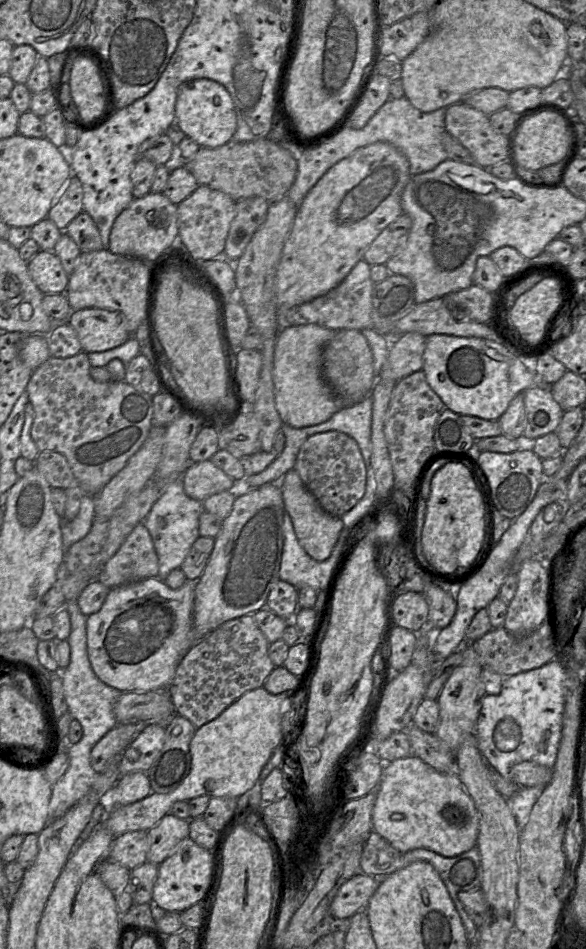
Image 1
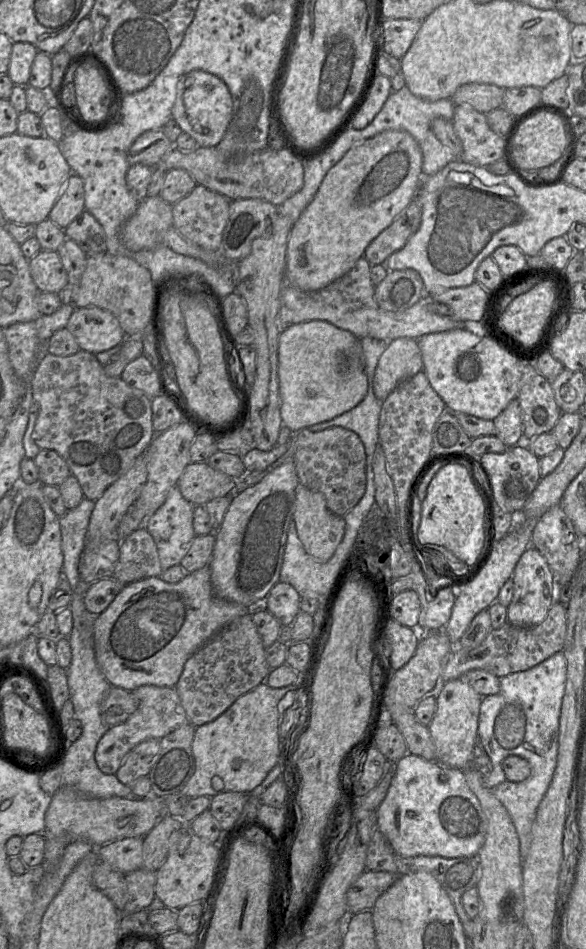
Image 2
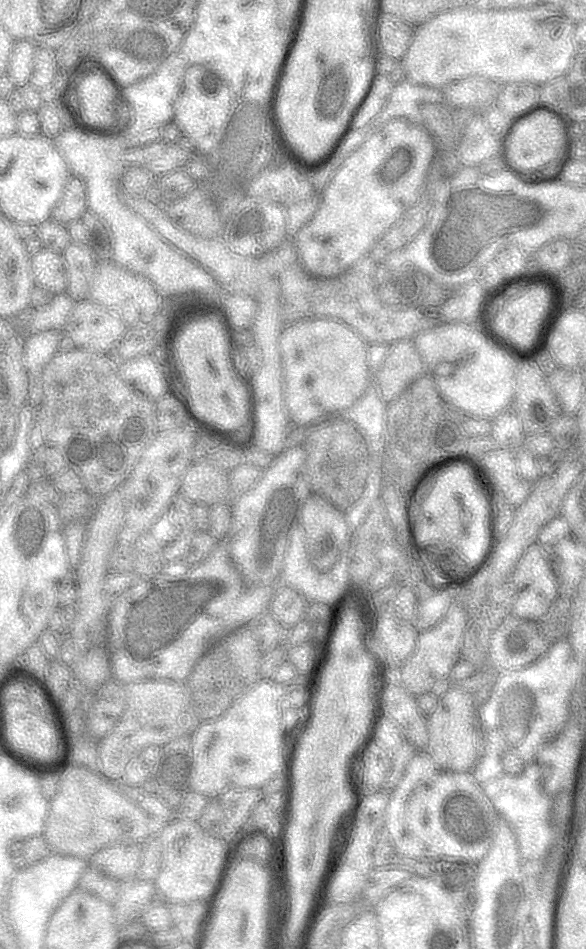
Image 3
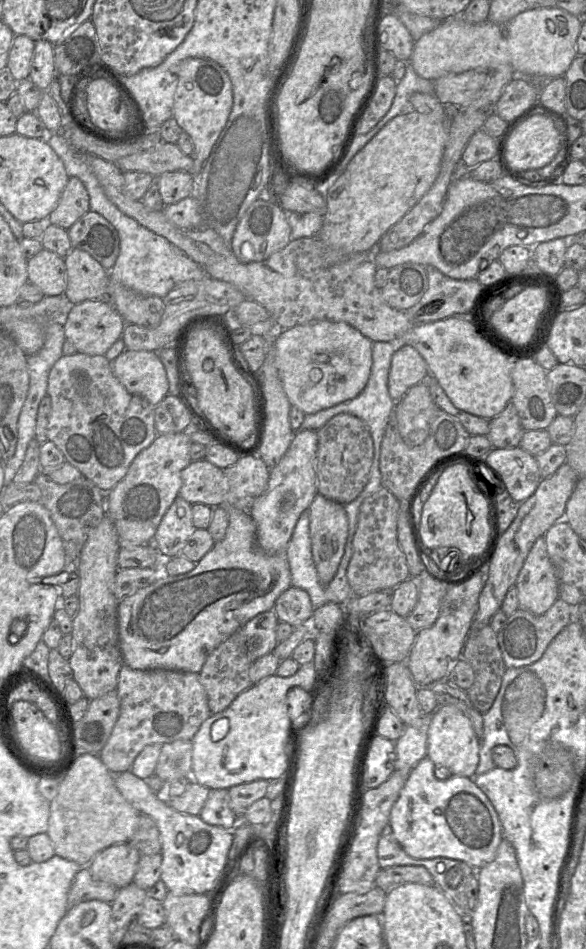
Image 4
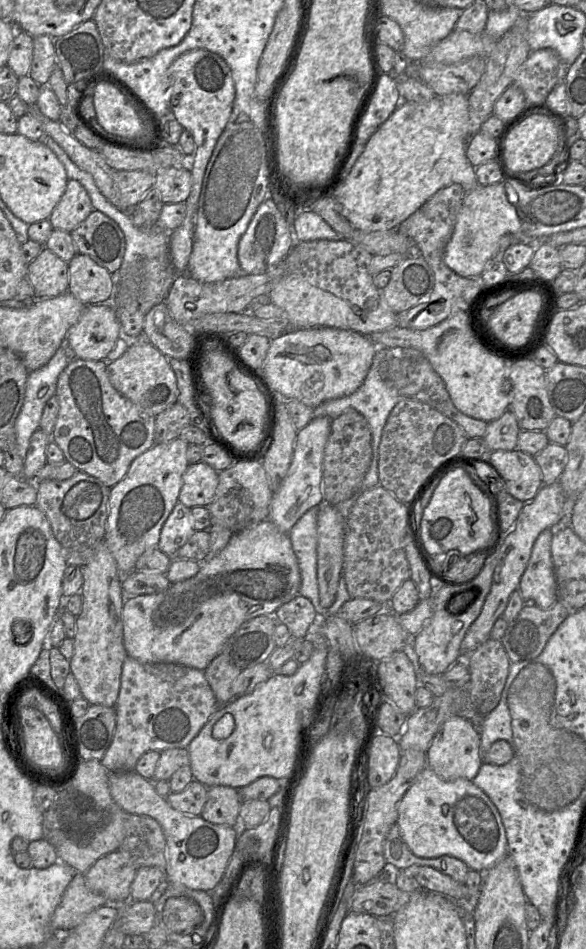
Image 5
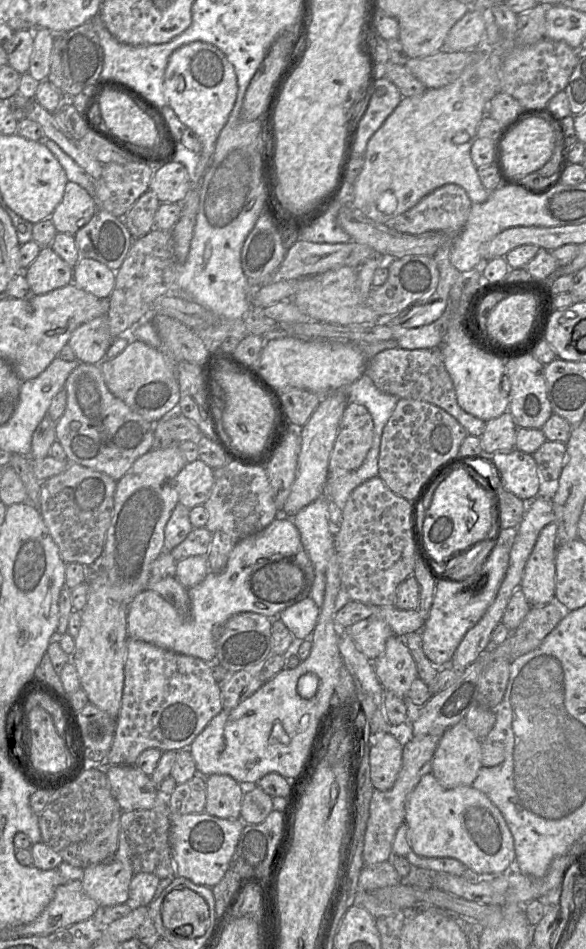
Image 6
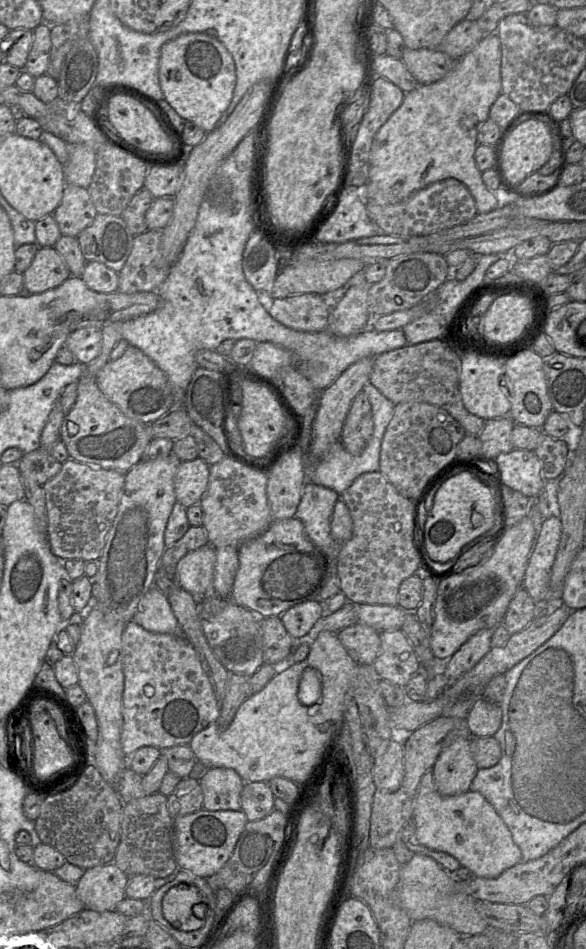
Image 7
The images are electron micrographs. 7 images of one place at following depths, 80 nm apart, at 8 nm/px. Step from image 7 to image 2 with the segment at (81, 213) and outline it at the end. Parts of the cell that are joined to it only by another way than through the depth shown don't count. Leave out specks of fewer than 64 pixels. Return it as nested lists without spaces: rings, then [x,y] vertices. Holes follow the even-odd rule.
[[[71,174],[48,218],[64,230],[84,210],[83,180],[77,174]]]

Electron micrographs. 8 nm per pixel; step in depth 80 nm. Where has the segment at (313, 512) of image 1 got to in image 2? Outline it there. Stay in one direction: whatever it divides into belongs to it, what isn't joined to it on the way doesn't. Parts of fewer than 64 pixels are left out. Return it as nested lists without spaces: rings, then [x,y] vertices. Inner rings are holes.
[[[299,483],[296,488],[295,510],[293,520],[297,534],[306,552],[320,562],[328,561],[335,553],[345,533],[344,516],[333,513],[326,504],[325,497]]]

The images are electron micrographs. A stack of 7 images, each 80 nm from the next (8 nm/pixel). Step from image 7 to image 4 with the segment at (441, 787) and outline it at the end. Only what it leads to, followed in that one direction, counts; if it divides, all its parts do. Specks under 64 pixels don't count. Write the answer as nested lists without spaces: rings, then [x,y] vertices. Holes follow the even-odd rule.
[[[439,705],[429,717],[427,757],[452,775],[475,778],[479,752],[479,741],[470,719],[454,705]]]

